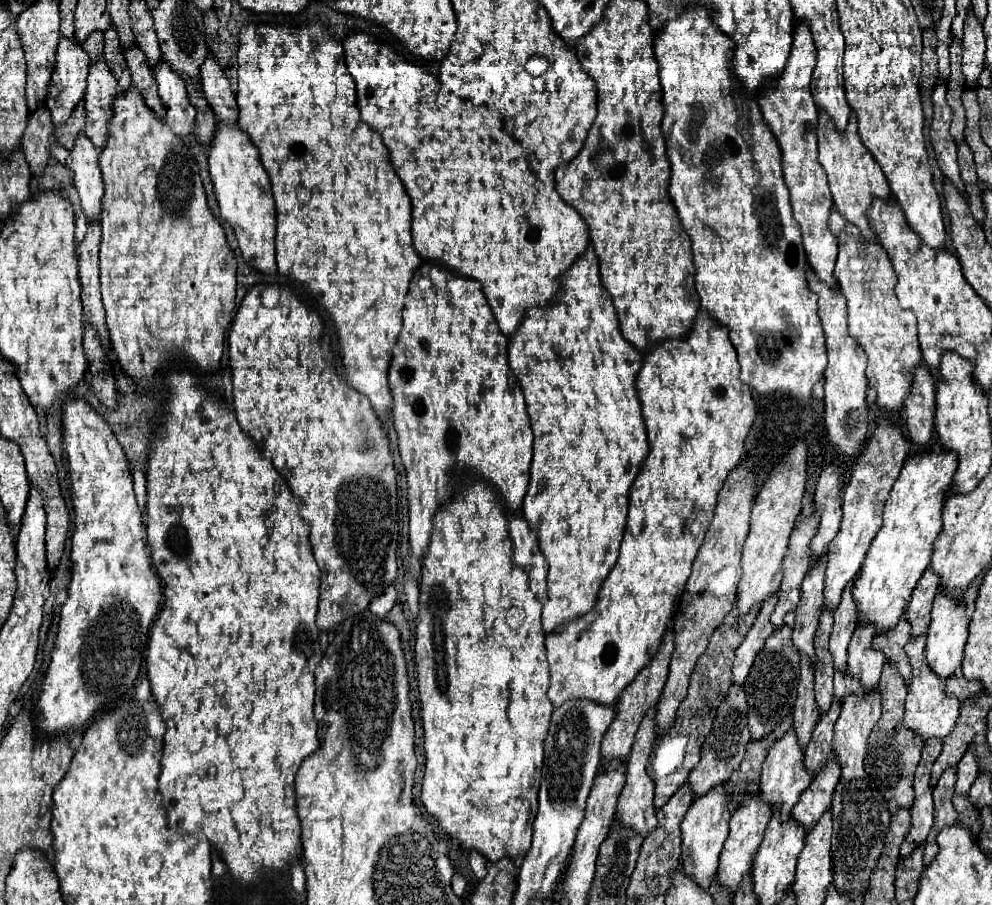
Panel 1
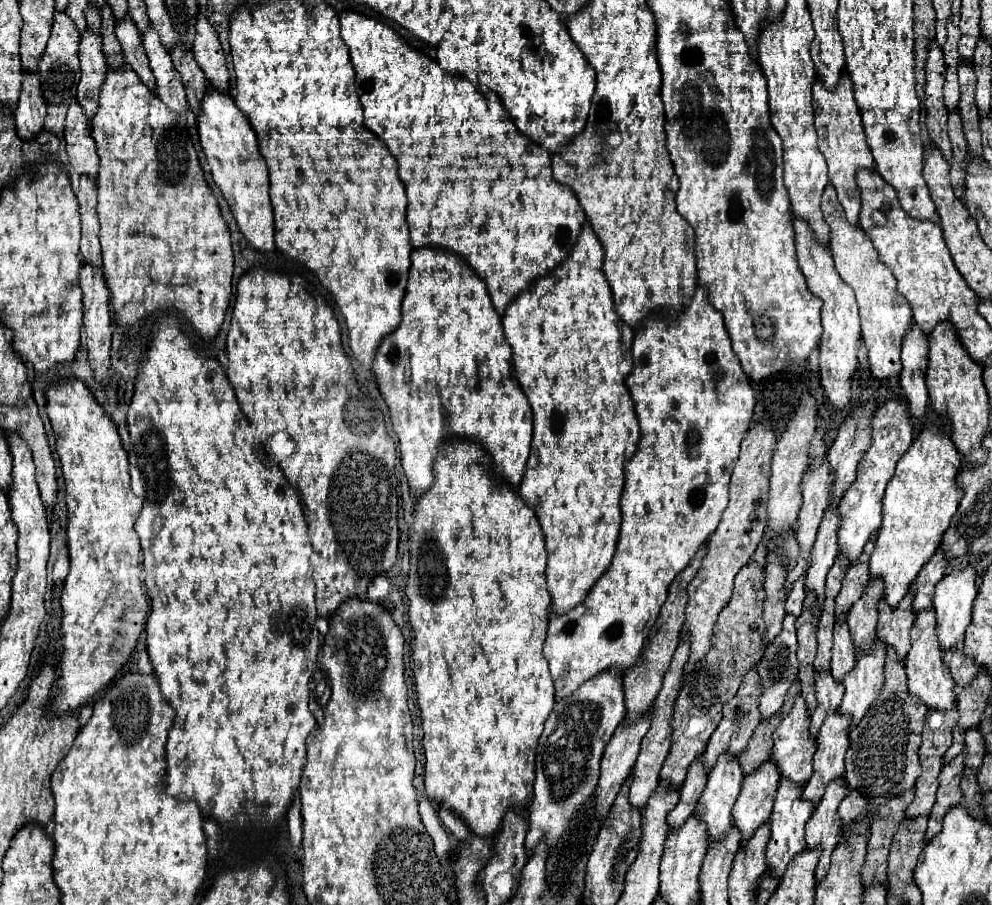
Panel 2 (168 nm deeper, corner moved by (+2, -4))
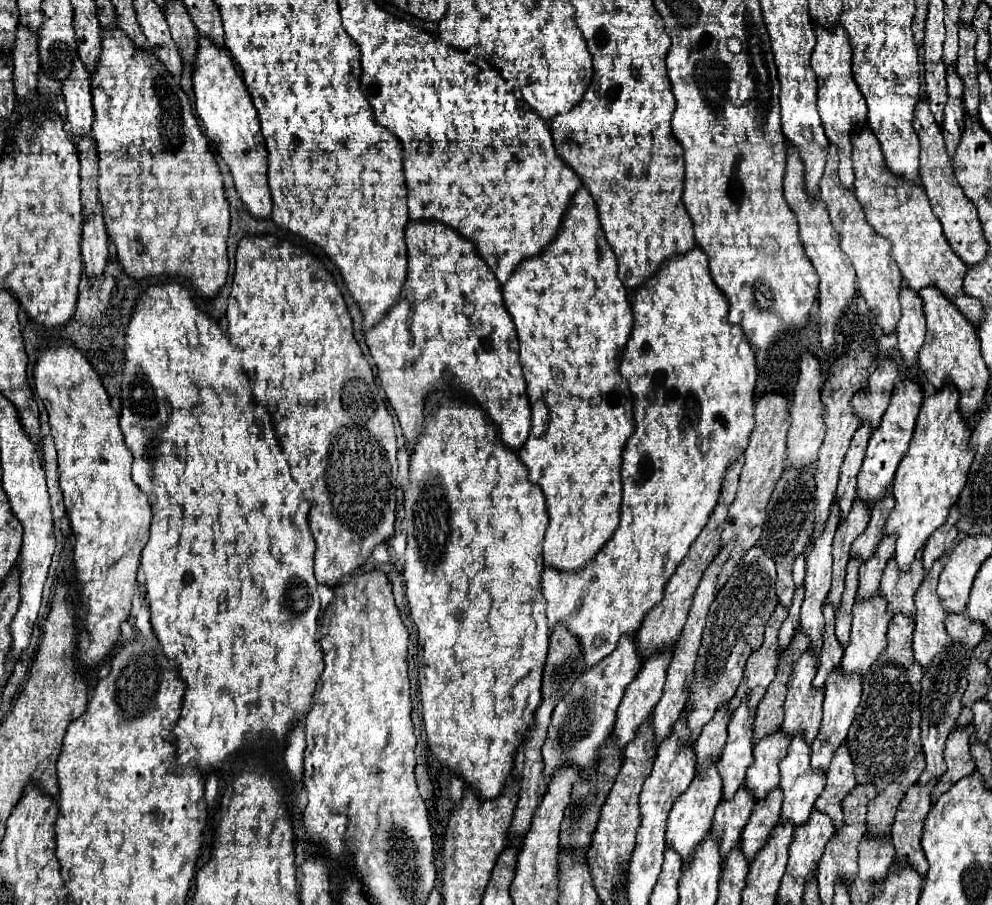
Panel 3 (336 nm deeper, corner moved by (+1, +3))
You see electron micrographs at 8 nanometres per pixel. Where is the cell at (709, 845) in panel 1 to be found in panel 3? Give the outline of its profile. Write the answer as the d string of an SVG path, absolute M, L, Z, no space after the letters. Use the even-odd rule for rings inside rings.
M747 701L735 709L729 723L729 737L719 757L719 775L723 777L723 797L729 799L745 781L745 771L753 763L753 717Z

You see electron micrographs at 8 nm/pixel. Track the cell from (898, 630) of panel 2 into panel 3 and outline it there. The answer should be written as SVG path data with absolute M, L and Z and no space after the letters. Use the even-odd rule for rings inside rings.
M923 549L917 553L915 561L911 563L911 569L907 573L903 573L897 565L895 565L895 557L891 557L891 561L887 563L885 571L883 571L883 579L881 579L881 595L887 599L887 609L889 613L905 613L905 615L915 615L915 605L913 605L913 597L917 587L921 585L923 577L925 577L925 569L921 565L921 555Z

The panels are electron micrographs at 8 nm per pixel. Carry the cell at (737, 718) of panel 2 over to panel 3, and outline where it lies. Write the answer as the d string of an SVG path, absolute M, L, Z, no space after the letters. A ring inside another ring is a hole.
M777 603L771 619L765 627L765 641L757 653L753 653L745 667L745 677L735 693L735 697L729 701L729 709L735 711L741 703L741 699L749 699L749 709L755 711L759 701L763 699L767 687L775 679L775 667L779 659L779 645L777 645L777 633L781 623L787 619L787 609Z

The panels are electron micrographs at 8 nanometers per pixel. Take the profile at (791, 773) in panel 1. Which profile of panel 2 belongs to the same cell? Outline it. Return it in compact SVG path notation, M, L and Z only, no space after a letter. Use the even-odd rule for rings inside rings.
M798 696L790 714L780 722L774 732L772 762L778 766L780 776L804 786L812 776L812 756L816 752L816 742L808 732L810 718L806 714L804 698Z

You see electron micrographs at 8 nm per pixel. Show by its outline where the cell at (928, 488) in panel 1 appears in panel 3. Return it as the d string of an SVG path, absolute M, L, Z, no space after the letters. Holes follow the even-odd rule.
M945 383L943 389L939 389L935 395L925 397L917 417L911 447L899 463L893 479L895 509L885 523L883 535L897 533L895 559L899 569L907 571L911 567L915 553L925 545L929 535L947 521L949 507L957 503L975 455L971 453L969 439L971 429L959 411L959 391L953 383Z

